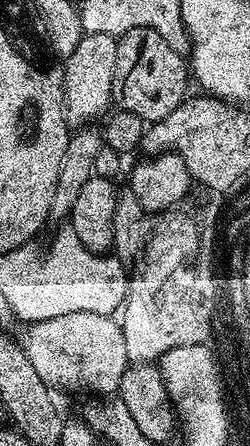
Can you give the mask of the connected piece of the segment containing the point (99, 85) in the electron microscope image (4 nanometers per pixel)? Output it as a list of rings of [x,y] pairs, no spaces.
[[[86,32],[82,36],[79,46],[75,46],[74,52],[70,56],[64,57],[66,124],[85,126],[93,122],[96,116],[102,115],[101,117],[104,117],[110,111],[113,98],[117,41],[118,37],[116,36]]]

